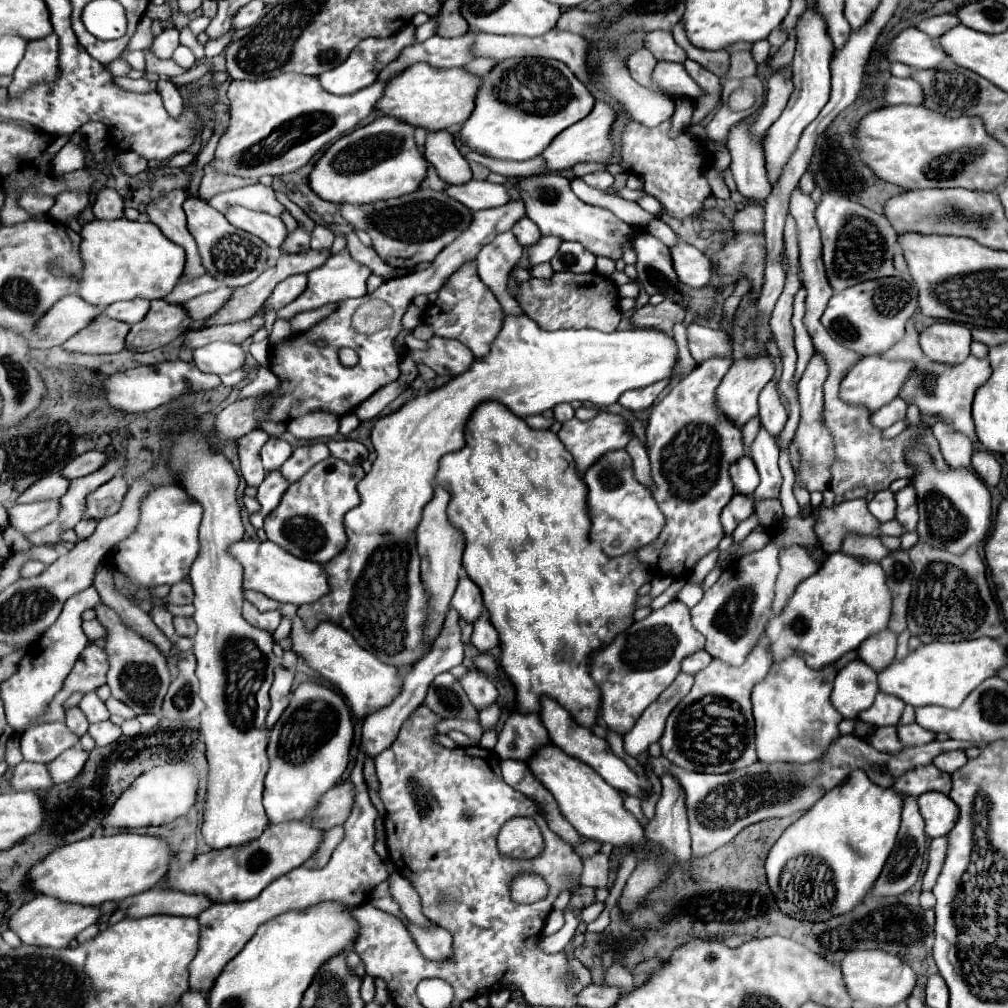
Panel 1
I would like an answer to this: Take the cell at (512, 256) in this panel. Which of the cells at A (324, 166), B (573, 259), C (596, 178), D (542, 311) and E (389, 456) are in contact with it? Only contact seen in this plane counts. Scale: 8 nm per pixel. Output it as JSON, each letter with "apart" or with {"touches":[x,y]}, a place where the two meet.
{"A":"apart","B":"apart","C":"apart","D":{"touches":[519,304]},"E":{"touches":[514,314]}}

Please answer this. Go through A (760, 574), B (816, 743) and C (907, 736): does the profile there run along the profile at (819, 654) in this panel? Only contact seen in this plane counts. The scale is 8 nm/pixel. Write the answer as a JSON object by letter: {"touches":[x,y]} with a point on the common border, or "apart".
{"A":{"touches":[767,623]},"B":{"touches":[805,661]},"C":"apart"}

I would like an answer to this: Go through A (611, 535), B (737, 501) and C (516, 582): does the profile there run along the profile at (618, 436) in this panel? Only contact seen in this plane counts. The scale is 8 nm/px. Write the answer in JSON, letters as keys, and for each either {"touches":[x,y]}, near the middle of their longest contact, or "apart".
{"A":{"touches":[601,457]},"B":"apart","C":{"touches":[570,453]}}

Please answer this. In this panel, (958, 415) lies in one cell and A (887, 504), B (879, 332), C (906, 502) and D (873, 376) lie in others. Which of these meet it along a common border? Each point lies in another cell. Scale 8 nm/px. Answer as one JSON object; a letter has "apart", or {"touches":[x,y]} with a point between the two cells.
{"A":"apart","B":"apart","C":"apart","D":{"touches":[907,378]}}

